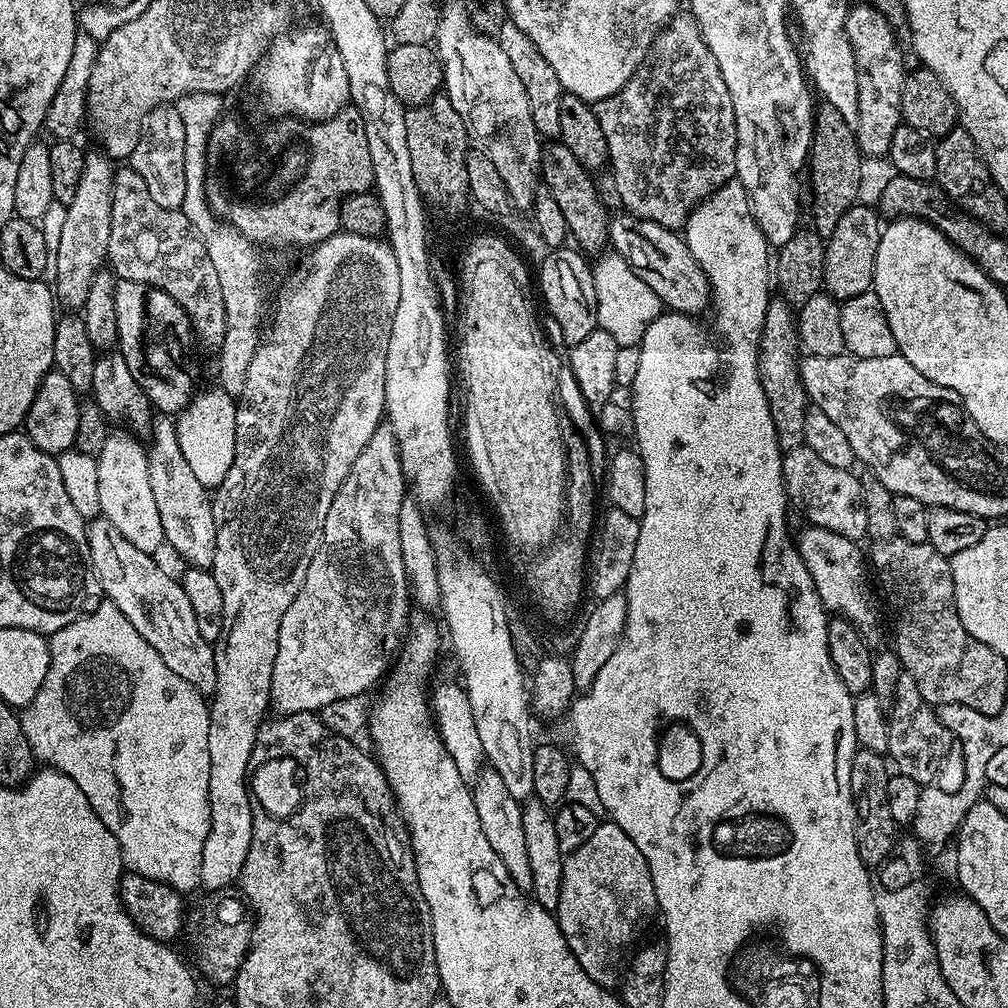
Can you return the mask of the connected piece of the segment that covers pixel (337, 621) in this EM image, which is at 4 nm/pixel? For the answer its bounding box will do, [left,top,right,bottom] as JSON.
[270,424,412,715]

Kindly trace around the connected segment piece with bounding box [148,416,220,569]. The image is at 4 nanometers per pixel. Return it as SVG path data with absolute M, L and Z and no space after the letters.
M166 416L159 418L155 421L156 426L154 424L152 428L154 442L148 448L148 465L165 541L170 546L172 544L187 565L211 569L216 563L220 521L217 509L216 512L214 510L216 504L213 495L200 482L192 464L185 458L175 423Z

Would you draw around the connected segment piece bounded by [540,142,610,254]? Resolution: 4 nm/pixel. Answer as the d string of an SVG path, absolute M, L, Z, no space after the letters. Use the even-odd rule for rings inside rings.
M548 142L541 147L540 167L543 185L554 194L554 198L558 198L562 206L562 214L566 218L571 239L577 240L575 243L585 253L603 253L610 244L608 236L610 215L608 216L608 208L604 205L595 182L592 181L593 173L584 168L582 162L578 162L574 150L570 150L570 146L566 146L563 142Z

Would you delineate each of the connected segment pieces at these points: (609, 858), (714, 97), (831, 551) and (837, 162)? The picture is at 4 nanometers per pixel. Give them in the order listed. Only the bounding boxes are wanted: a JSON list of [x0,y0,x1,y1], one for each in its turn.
[[554,822,657,989],[595,14,736,230],[798,526,878,630],[810,103,862,238]]

